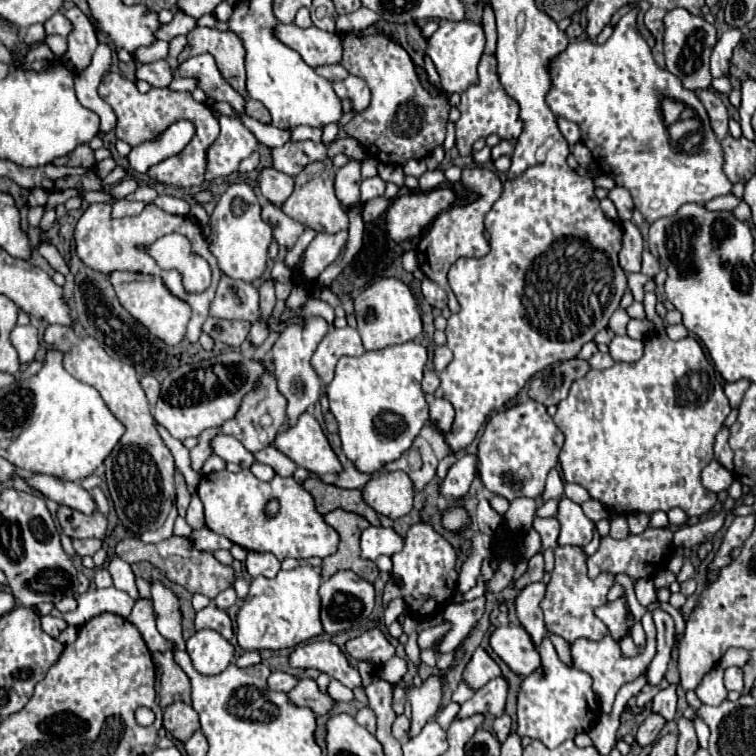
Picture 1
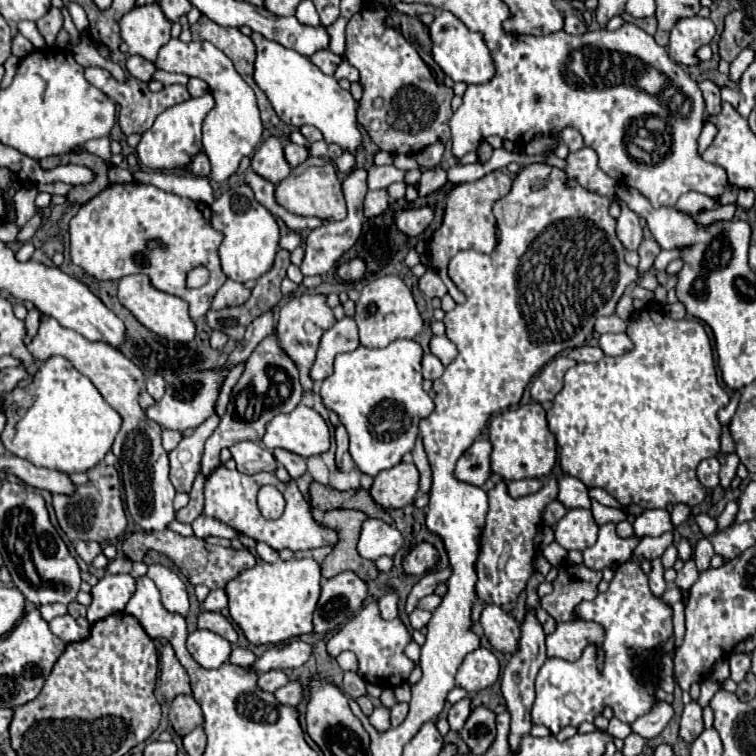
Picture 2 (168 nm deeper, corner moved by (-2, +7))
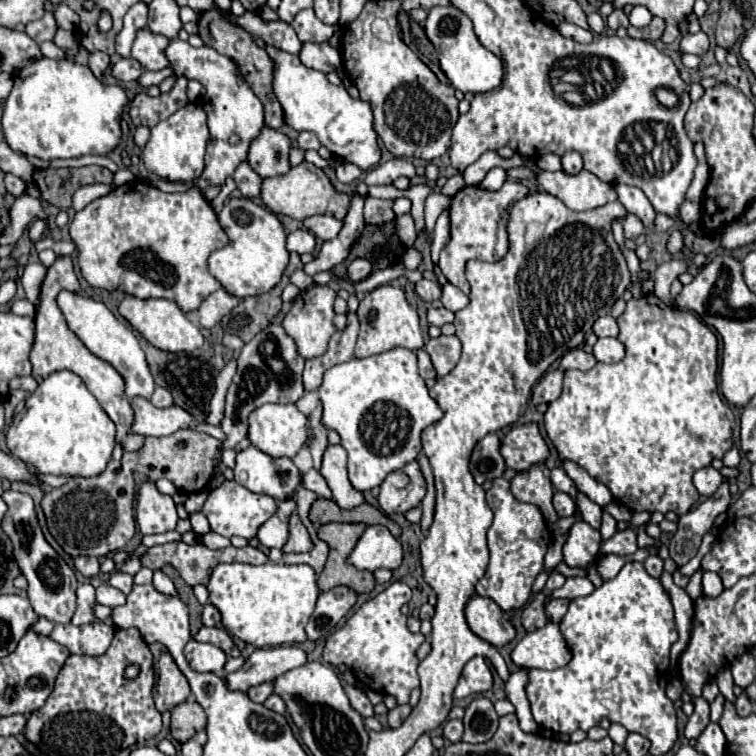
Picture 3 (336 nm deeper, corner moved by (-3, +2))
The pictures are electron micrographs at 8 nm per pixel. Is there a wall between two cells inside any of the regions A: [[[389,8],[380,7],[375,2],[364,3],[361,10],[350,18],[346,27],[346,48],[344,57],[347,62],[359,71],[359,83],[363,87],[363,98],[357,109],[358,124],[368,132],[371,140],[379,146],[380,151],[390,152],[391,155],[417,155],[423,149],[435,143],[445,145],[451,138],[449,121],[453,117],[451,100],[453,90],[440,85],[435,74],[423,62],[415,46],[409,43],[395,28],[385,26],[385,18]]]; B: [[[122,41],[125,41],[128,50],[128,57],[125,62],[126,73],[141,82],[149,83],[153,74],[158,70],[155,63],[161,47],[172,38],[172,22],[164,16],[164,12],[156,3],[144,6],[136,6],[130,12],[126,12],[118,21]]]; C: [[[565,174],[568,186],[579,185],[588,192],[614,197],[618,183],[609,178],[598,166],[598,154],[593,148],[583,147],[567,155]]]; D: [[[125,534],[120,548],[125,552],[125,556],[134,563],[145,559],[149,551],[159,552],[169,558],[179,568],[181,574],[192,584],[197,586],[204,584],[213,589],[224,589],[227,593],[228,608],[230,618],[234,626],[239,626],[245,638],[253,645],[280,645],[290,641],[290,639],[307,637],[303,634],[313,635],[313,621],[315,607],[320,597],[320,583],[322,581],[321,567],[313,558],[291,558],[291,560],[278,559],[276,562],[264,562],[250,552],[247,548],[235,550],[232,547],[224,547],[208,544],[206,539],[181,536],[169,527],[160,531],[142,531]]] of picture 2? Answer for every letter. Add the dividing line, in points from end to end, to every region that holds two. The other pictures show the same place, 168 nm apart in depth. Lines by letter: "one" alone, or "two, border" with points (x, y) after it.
A: one
B: two, border (128, 55), (142, 55), (153, 62)
C: one
D: two, border (258, 559), (251, 567), (241, 569), (224, 588)

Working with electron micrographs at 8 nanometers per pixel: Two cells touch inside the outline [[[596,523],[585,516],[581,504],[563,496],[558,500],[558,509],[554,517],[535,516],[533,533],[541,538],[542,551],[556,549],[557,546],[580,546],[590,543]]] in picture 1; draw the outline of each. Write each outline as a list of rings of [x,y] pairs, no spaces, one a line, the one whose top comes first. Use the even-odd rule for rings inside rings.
[[[563,496],[558,500],[558,509],[555,515],[560,523],[558,546],[584,547],[590,543],[596,523],[585,516],[581,504]]]
[[[535,516],[532,527],[535,529],[533,533],[541,538],[542,551],[556,549],[560,534],[560,523],[558,523],[555,516],[549,518],[539,518]]]

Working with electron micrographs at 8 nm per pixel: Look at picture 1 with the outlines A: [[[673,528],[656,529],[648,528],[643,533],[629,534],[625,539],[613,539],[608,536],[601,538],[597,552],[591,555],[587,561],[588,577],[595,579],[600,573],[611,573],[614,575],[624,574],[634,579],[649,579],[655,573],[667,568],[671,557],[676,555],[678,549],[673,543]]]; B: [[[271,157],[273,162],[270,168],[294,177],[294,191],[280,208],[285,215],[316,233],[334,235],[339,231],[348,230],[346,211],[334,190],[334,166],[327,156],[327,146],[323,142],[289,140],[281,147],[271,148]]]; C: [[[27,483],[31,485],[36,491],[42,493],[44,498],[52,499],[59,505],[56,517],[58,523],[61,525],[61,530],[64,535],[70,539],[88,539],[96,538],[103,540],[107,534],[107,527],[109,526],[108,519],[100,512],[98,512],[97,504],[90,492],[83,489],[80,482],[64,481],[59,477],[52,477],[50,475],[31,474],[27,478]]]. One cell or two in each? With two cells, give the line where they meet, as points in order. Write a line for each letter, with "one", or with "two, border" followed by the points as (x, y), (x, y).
A: one
B: two, border (327, 157), (325, 156), (320, 160), (307, 164), (294, 178)
C: two, border (59, 506), (66, 504), (85, 514), (97, 512)

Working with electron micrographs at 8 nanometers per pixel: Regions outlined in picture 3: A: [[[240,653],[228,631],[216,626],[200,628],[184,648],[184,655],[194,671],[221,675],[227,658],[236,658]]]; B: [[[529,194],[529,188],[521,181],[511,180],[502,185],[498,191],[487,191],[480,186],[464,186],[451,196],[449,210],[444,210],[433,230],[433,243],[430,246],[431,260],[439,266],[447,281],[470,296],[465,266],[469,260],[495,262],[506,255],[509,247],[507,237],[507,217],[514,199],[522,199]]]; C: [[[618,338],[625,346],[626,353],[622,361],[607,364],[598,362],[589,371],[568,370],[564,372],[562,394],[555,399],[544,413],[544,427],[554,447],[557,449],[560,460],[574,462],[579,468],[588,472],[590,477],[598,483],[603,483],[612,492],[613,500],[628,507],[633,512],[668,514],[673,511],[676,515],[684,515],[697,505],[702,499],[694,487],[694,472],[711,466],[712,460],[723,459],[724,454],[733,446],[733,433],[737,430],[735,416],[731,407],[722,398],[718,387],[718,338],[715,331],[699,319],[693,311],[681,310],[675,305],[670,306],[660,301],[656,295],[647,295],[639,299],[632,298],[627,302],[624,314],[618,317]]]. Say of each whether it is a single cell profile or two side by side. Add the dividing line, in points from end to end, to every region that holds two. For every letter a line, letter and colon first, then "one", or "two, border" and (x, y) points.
A: two, border (193, 639), (215, 644), (227, 657)
B: two, border (449, 210), (449, 235), (438, 253), (437, 263)
C: one

